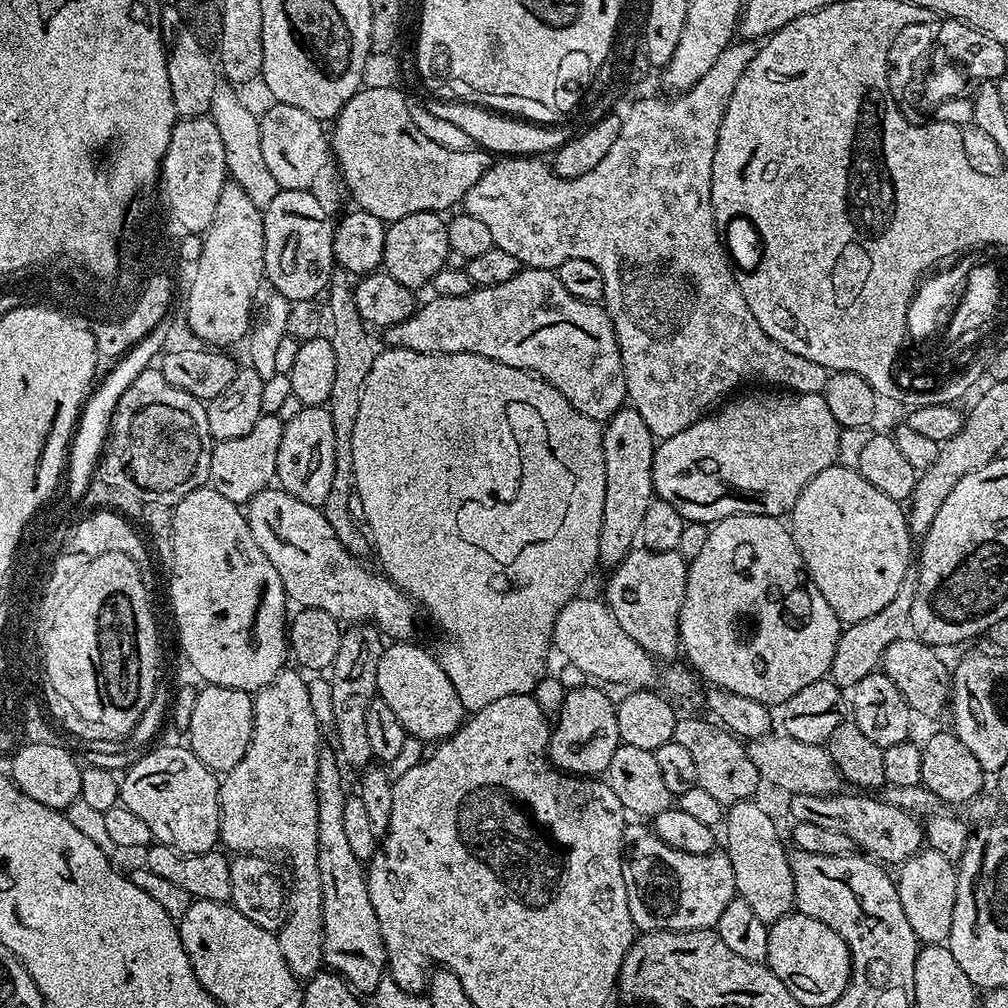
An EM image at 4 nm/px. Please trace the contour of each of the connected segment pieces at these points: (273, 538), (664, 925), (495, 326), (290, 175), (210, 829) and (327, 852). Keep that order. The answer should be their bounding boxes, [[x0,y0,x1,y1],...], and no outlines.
[[246,486,417,642],[624,823,737,932],[383,268,628,422],[260,103,330,190],[120,744,220,854],[316,751,388,993]]

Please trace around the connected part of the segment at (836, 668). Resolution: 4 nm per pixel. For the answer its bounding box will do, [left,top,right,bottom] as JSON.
[830,574,918,690]

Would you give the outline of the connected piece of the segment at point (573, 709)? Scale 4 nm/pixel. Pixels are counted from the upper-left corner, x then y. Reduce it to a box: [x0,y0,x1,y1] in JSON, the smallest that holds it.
[548,686,621,777]

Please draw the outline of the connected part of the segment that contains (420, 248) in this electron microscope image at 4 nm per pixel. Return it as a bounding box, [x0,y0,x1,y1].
[383,212,448,290]

